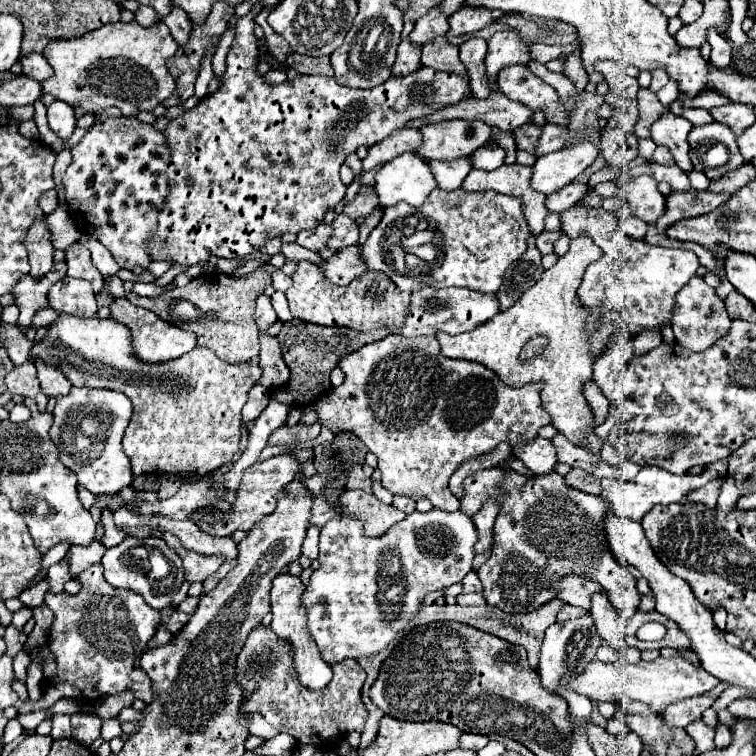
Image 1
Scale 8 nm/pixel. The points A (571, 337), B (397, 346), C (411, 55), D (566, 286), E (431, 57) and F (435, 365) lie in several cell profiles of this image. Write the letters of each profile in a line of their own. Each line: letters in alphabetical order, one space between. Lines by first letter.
A D
B F
C
E

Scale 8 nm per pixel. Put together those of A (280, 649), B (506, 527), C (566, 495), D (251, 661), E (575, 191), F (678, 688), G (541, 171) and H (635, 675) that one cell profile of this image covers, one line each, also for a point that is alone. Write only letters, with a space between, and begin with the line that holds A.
A D
B C
E
F H
G

